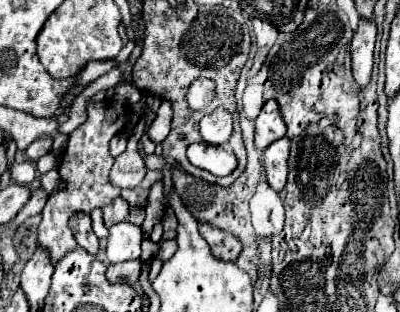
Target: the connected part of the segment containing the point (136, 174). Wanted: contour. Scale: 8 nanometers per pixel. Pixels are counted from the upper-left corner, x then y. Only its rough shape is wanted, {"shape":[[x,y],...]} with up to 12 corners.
{"shape":[[148,108],[139,118],[127,149],[115,157],[111,185],[137,187],[145,177],[139,151]]}

